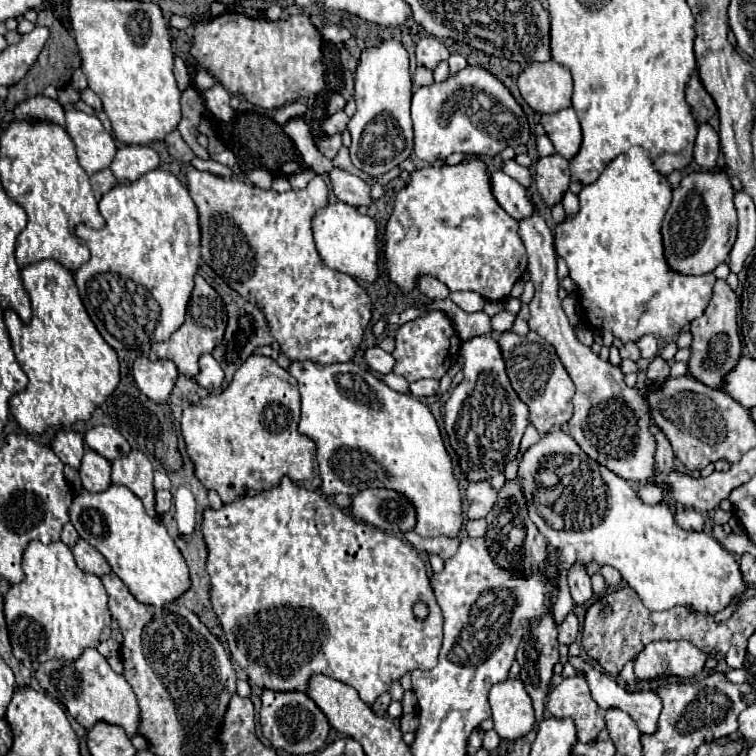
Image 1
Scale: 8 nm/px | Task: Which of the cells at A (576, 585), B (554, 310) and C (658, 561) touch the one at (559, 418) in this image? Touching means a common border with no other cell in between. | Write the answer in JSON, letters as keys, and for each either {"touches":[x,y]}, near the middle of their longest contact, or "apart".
{"A":"apart","B":{"touches":[564,368]},"C":{"touches":[553,429]}}

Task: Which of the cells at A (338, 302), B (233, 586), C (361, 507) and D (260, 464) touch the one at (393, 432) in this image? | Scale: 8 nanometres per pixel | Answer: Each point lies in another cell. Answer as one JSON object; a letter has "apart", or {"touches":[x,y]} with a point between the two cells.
{"A":{"touches":[322,364]},"B":{"touches":[323,494]},"C":{"touches":[398,492]},"D":{"touches":[298,422]}}

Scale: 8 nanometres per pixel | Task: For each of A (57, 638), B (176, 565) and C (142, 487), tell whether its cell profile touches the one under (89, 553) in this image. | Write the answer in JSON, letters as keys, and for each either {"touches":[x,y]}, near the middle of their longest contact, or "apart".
{"A":{"touches":[81,568]},"B":{"touches":[98,552]},"C":"apart"}

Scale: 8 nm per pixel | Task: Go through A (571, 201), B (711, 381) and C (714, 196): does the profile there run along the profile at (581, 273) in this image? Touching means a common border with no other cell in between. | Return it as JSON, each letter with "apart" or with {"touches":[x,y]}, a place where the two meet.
{"A":{"touches":[579,209]},"B":{"touches":[706,307]},"C":{"touches":[663,247]}}

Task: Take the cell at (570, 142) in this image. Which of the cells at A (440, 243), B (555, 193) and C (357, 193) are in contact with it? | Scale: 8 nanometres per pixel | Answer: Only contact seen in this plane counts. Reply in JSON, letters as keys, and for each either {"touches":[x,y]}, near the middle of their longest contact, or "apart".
{"A":"apart","B":{"touches":[562,155]},"C":"apart"}

